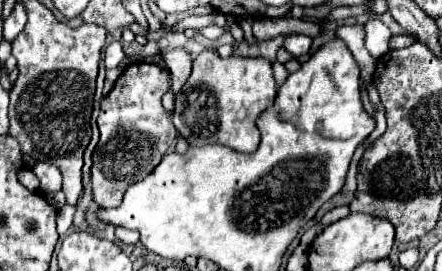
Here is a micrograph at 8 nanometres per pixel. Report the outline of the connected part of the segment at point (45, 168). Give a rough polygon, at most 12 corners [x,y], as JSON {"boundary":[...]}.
{"boundary":[[50,163],[34,167],[44,193],[56,193],[62,187],[62,175]]}

